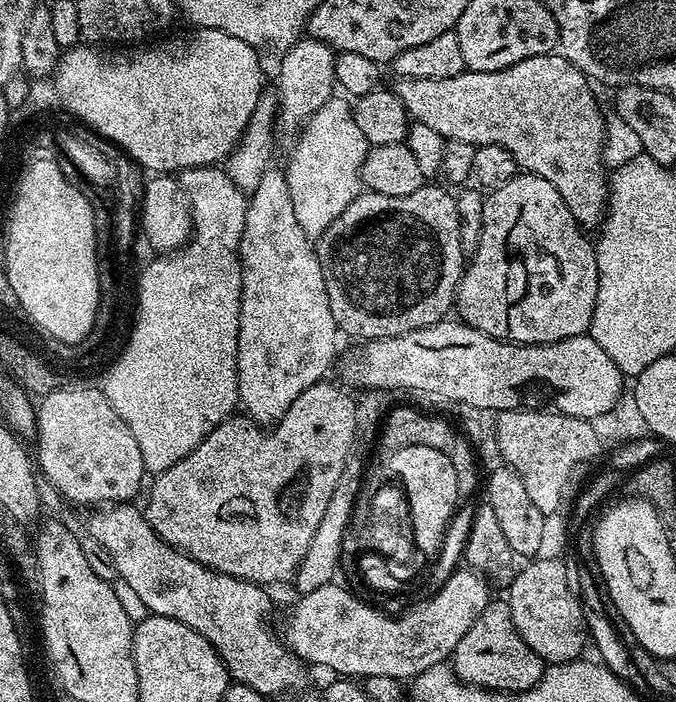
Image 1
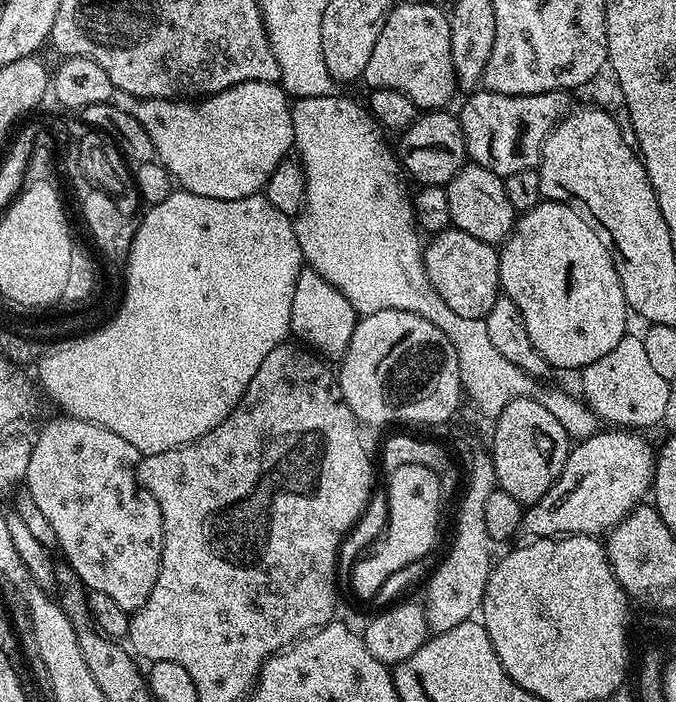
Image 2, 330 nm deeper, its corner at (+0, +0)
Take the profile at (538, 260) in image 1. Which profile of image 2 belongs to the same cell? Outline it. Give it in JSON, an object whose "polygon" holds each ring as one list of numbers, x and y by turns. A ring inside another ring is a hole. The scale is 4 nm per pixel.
{"polygon":[[541,199,534,210,519,213,516,225,507,240,499,245,498,251,503,295,510,297,514,306,522,310,522,322,526,322,526,334,530,334,534,350,538,350,553,369,584,369,604,354,609,354,629,331,630,309,618,270,598,234,594,234,594,230,590,230,590,226,586,226,570,206,556,200]]}

